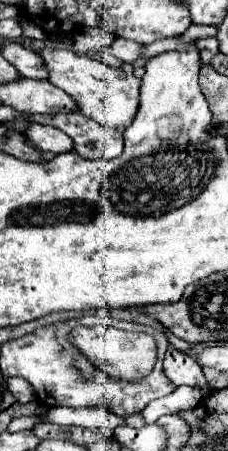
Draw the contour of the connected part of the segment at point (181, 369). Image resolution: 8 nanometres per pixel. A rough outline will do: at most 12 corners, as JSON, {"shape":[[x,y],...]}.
{"shape":[[177,351],[165,353],[165,375],[175,385],[211,393],[199,363]]}

